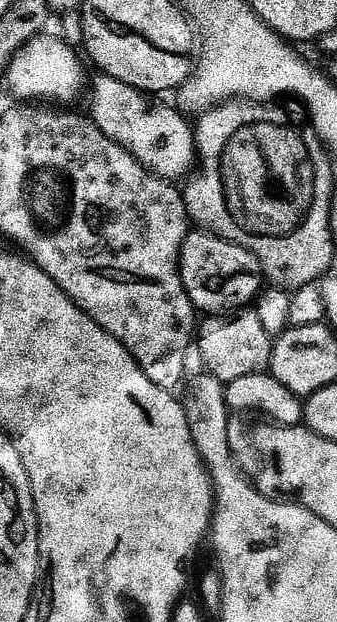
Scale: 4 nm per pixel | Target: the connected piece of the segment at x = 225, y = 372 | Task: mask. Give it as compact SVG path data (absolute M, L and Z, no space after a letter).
M243 309L225 315L215 315L203 318L196 331L196 346L200 349L203 368L209 374L216 376L224 384L240 381L240 377L261 375L269 368L270 354L274 351L272 337L260 325L260 319L254 309Z

